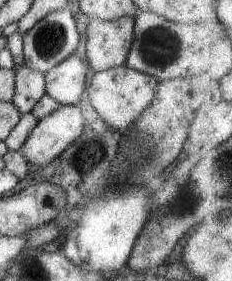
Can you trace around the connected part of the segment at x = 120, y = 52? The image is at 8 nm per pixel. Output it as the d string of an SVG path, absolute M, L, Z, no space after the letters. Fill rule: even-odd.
M134 17L88 20L85 49L89 68L97 72L124 63L132 42Z

